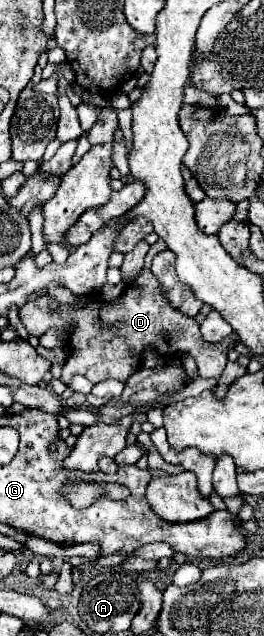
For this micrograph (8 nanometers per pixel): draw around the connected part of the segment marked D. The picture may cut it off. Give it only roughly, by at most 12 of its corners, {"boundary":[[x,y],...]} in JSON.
{"boundary":[[149,270],[115,302],[45,294],[19,310],[33,336],[71,326],[61,380],[127,382],[145,348],[221,376],[229,340],[203,342]]}

